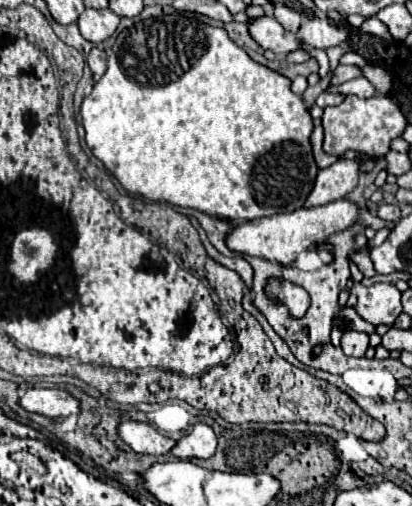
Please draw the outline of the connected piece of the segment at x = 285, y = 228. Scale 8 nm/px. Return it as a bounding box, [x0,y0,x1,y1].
[227,199,395,265]

